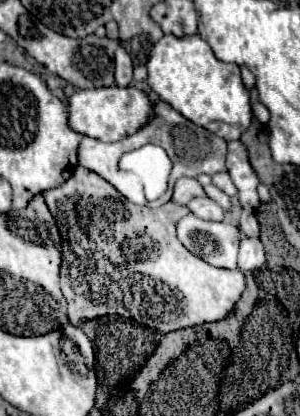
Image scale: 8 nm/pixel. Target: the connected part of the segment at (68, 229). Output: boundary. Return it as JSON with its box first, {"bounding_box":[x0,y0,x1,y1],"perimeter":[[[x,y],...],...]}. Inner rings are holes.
{"bounding_box":[42,166,244,332],"perimeter":[[[76,166],[70,180],[58,188],[42,192],[42,196],[60,230],[60,286],[68,304],[68,318],[76,326],[80,326],[80,320],[120,314],[148,328],[172,332],[226,318],[244,290],[244,274],[238,268],[226,270],[210,266],[202,258],[190,254],[184,244],[178,242],[174,228],[182,214],[188,214],[186,206],[174,206],[172,202],[160,208],[136,206],[126,200],[110,182],[106,182],[96,172],[86,170],[84,166]]]}

